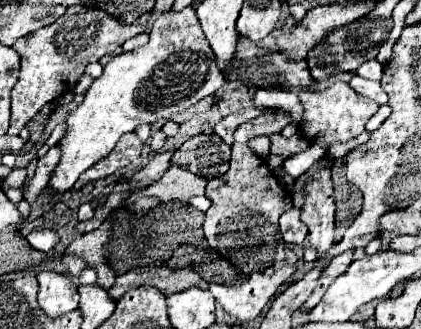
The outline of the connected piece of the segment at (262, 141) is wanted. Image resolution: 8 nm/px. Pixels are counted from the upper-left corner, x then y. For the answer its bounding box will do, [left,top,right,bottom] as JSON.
[250,136,270,158]

